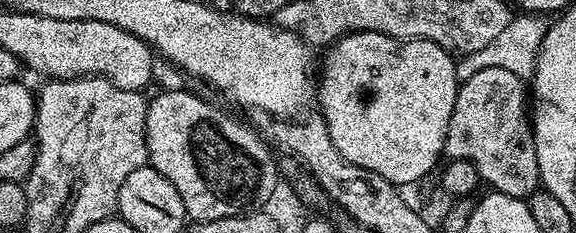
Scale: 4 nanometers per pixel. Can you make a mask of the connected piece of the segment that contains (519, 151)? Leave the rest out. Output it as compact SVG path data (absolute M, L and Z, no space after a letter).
M493 65L478 70L457 88L444 144L445 158L473 161L485 186L521 199L541 188L538 151L526 95L523 78L510 71Z

